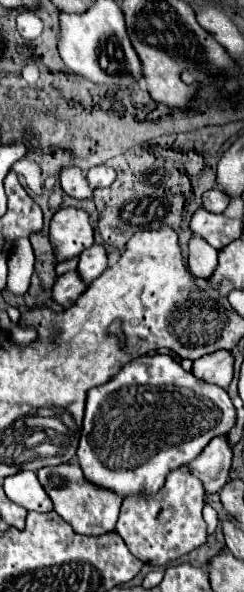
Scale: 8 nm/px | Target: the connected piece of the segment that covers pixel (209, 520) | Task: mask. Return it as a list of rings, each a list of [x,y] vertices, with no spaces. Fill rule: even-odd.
[[[208,502],[204,504],[204,520],[208,524],[208,534],[212,534],[218,528],[218,514],[216,514],[216,510]]]

